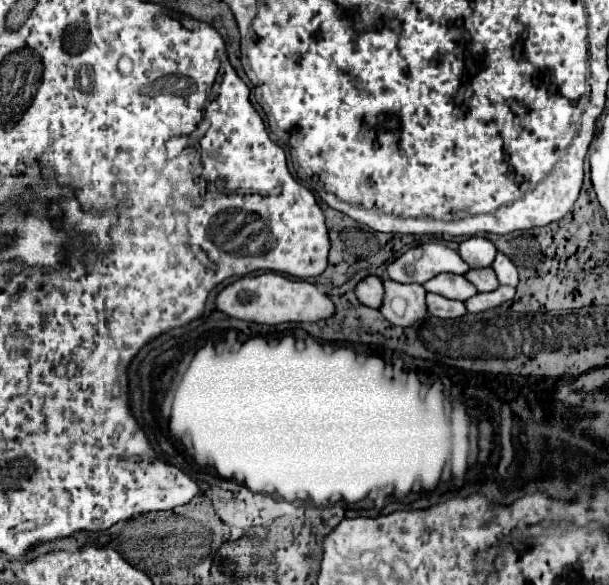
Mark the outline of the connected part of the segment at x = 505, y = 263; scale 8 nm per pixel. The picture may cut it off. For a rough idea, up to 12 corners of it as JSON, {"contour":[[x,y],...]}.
{"contour":[[497,252],[491,264],[499,284],[517,286],[517,268]]}

